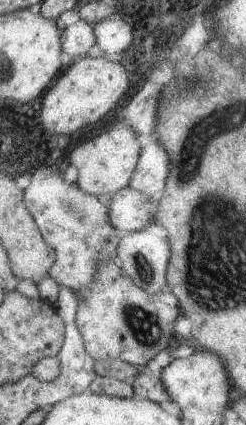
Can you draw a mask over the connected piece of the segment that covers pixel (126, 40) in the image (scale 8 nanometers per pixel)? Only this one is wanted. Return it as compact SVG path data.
M117 17L101 20L93 27L96 44L105 55L124 54L133 43L133 29L125 21L117 21Z

